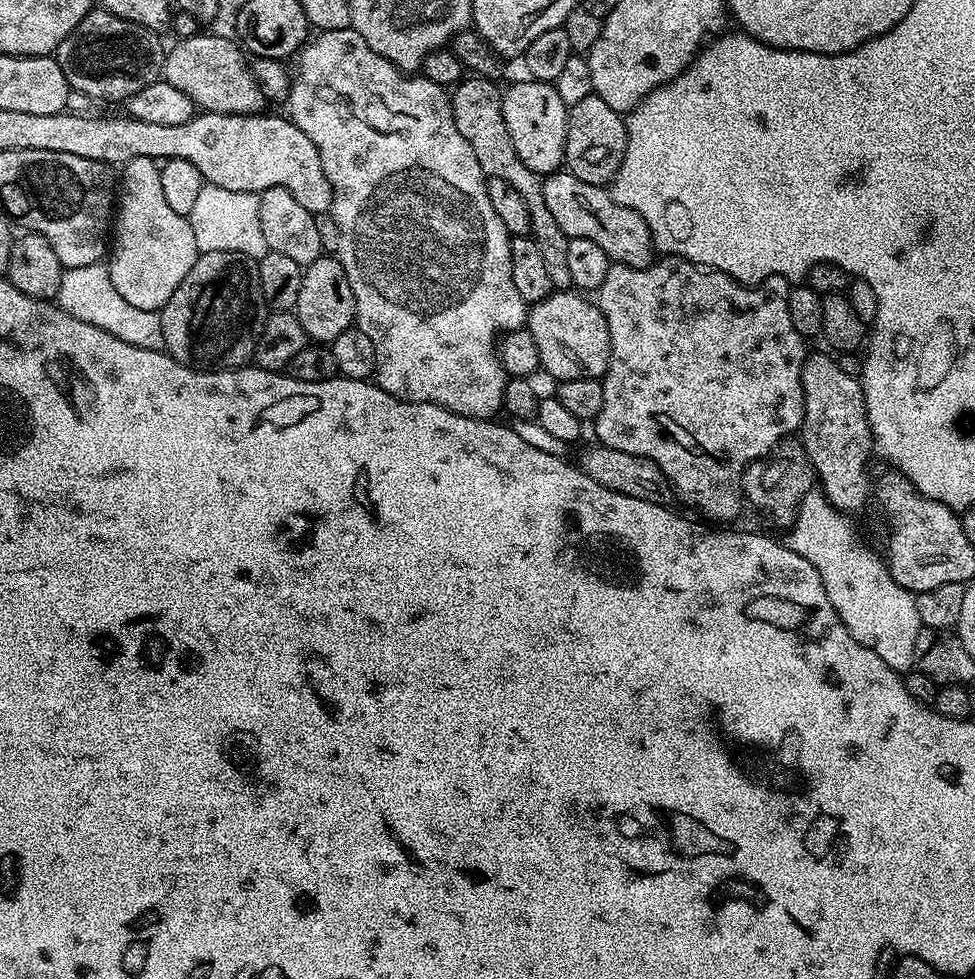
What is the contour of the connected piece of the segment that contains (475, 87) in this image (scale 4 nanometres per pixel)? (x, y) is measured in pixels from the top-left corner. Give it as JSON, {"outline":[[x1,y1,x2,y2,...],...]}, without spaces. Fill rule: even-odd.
{"outline":[[472,74,460,81,451,89,450,99,454,126,458,126,458,134,470,142,470,150,474,150,474,158,478,158,478,166,482,166,485,177,502,178,514,186,514,190,526,202,530,214,531,237,535,240,553,289,568,290,572,288,570,270,566,263,566,246,570,237,564,233,546,207,544,182,541,173,530,170,522,158,518,158,518,150,514,150,514,142,510,142,510,130,506,130,506,118,502,118,501,89,496,89,497,81,484,74]]}

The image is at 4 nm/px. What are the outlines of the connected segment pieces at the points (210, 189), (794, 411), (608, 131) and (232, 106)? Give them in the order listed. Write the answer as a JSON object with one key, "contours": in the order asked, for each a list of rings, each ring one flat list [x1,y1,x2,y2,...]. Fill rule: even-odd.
{"contours":[[[205,183,198,194,198,202,188,215,190,226,194,230,194,242,200,252,237,252,243,256,259,258,268,252,266,237,258,223,259,195,255,192,235,192,222,190,222,186]],[[671,254,657,259,648,268,631,268,625,264,609,263,608,273,598,290,598,303,606,318,610,330,612,361,602,377,602,410,594,421,596,440,605,448,622,450,646,458,659,466,668,483,692,508,697,508,704,516,712,520,732,520,740,512,740,504,745,503,742,474,755,460,768,455,782,440,799,433,800,423,804,417,804,395,802,394,802,366,806,355,805,337,794,330,790,322,790,302,788,290,790,282,784,276,771,276,760,284,751,286,739,284,732,276,724,272,709,270,701,265,684,260,681,256]],[[593,94,569,107,564,164,567,171,574,174,574,178,582,178,582,182,601,186,611,185,624,161,627,141,628,126,625,117,606,106,602,98]],[[203,34,177,39,177,44,164,53,162,79,175,89,182,90,182,94,186,94,186,98,190,98,197,109,235,116,263,113,266,101,262,90,241,45,235,39,232,40,227,40,224,36]]]}

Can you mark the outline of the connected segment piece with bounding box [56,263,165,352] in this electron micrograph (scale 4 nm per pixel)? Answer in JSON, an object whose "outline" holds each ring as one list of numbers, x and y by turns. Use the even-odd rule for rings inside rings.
{"outline":[[103,263,65,268,56,300,62,311,69,312,82,322,90,322,90,326,98,326,98,330,106,330,106,334,114,334,114,338,122,338,122,342,130,342,130,346,142,346,142,350,155,352,165,351,159,319,142,318,138,306,130,306,130,302,122,298,122,294,114,290,114,282,110,282,110,274]]}

